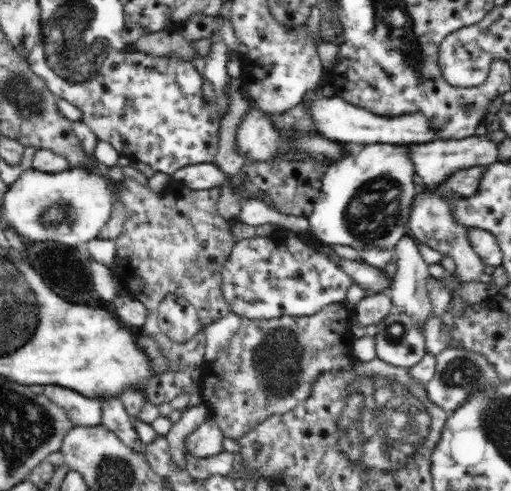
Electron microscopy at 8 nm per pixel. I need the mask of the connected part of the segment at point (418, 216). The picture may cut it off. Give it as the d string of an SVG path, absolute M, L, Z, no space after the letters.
M441 182L434 188L423 188L418 191L411 207L408 232L416 241L430 246L442 254L450 255L455 261L456 269L454 269L453 275L458 282L474 282L484 272L485 265L480 259L480 256L474 251L474 248L472 248L472 244L470 244L469 230L471 228L457 223L453 217L453 211L451 211L450 205L455 200L462 198L454 193L443 193L443 191L439 191L442 185L443 183Z

